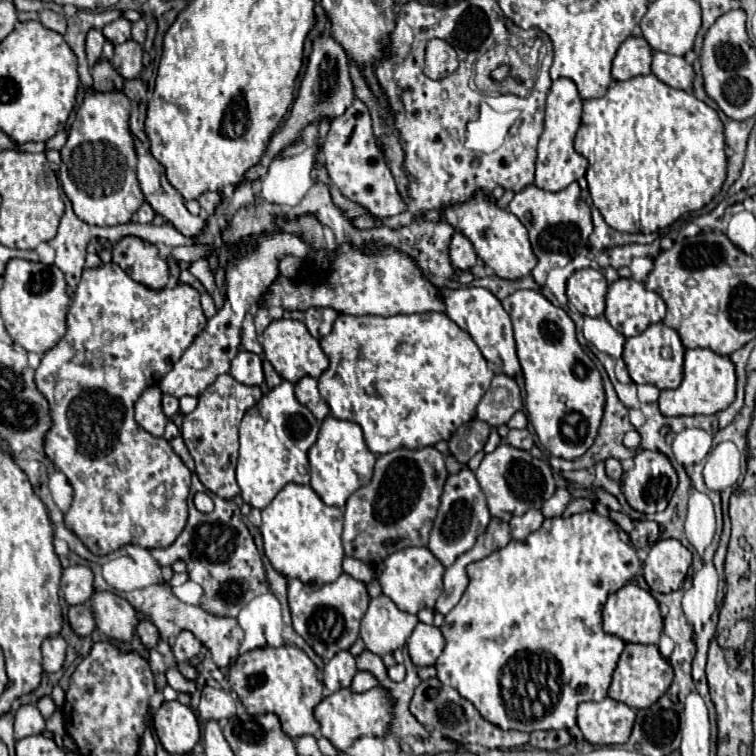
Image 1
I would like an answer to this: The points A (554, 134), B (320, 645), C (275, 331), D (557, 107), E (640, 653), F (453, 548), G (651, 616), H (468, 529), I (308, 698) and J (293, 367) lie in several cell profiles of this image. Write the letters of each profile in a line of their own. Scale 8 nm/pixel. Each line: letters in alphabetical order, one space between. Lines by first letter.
A D
B
C J
E
F H
G
I

